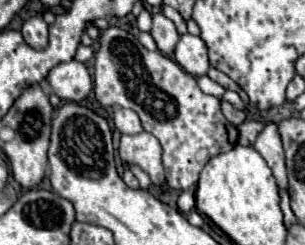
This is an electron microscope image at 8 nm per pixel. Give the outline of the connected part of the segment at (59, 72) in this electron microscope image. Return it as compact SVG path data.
M70 60L58 64L48 74L48 86L60 100L82 102L92 90L92 78L84 64Z

